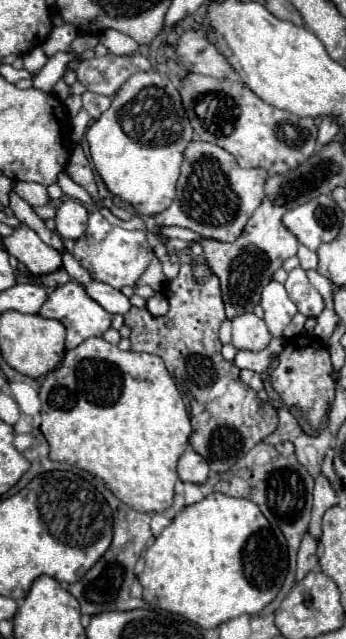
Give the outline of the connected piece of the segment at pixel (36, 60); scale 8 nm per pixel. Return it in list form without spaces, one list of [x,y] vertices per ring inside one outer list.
[[[37,46],[37,48],[29,50],[27,54],[23,54],[23,62],[25,62],[25,70],[27,70],[27,72],[37,74],[37,72],[43,68],[43,64],[47,62],[47,56],[43,54],[41,46]]]

